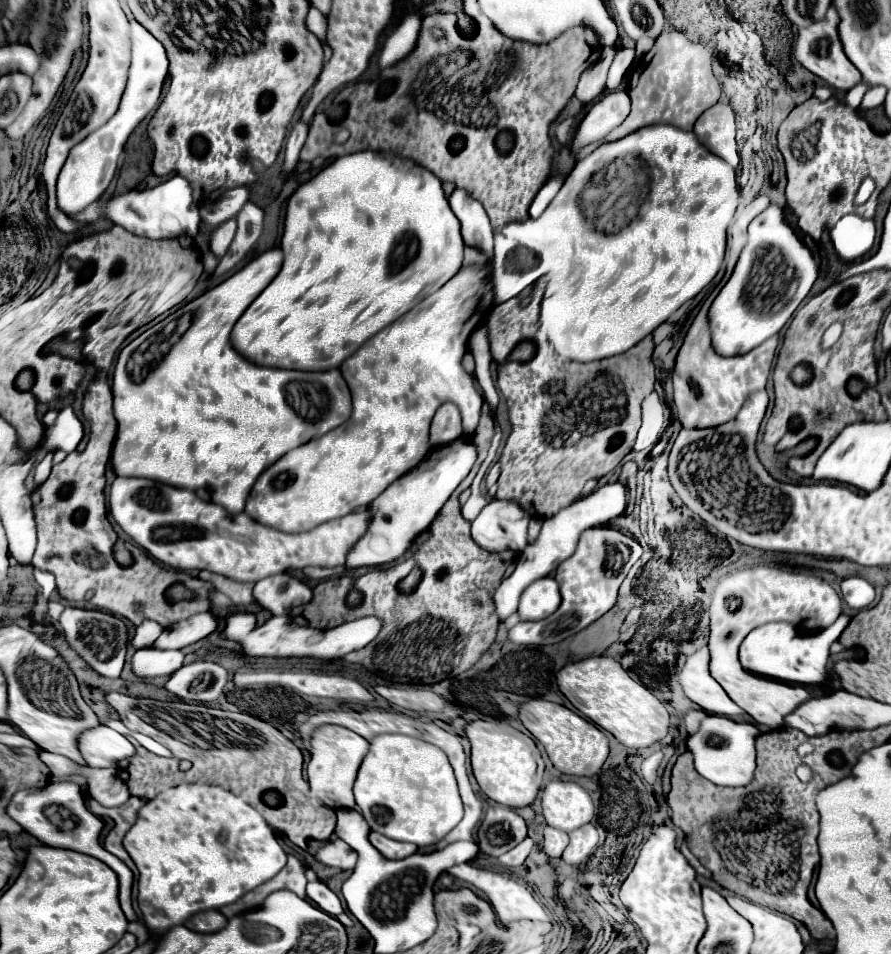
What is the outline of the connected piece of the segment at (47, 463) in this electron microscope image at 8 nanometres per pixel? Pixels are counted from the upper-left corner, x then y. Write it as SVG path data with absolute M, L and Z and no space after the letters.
M49 453L42 459L42 461L35 468L34 481L36 487L39 487L46 481L46 479L50 475L52 467L53 454Z

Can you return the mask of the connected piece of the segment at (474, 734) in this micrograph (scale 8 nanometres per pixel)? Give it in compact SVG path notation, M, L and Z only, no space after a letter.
M470 721L464 727L464 733L472 745L472 771L480 789L500 805L508 807L526 807L530 805L542 785L544 759L536 743L522 731L510 727L504 721Z

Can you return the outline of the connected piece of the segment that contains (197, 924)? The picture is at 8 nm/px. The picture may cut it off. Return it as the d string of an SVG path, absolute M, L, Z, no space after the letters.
M202 911L194 917L190 917L184 925L190 929L190 931L196 931L196 933L216 933L220 931L222 927L226 927L228 919L218 913L218 911Z

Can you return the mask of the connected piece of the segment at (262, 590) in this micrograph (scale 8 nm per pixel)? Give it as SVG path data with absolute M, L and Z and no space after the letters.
M278 573L256 583L254 599L272 615L282 615L292 607L308 603L312 599L312 591L300 579L288 573Z

